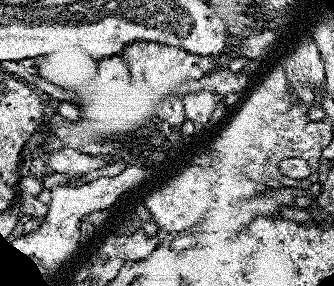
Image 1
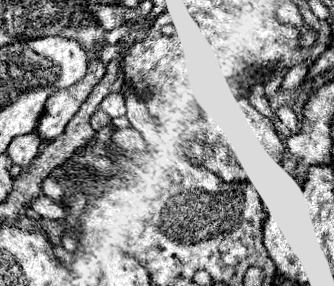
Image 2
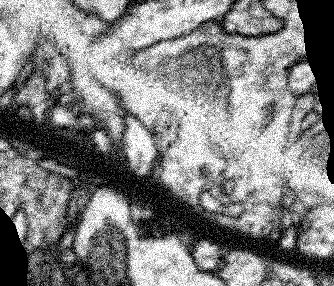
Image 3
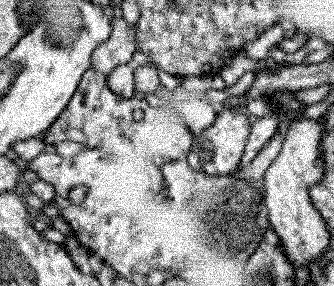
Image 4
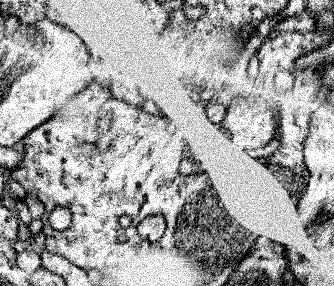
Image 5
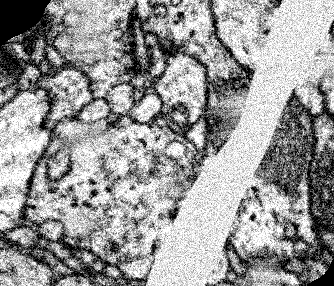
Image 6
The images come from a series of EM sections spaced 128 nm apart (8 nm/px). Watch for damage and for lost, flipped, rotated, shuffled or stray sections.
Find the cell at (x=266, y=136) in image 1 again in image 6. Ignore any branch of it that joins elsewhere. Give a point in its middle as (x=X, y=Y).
(x=107, y=0)

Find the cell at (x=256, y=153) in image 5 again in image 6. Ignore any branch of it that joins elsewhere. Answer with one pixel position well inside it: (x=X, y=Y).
(x=195, y=135)

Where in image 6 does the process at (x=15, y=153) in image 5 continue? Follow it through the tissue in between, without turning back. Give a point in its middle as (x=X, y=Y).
(x=25, y=237)

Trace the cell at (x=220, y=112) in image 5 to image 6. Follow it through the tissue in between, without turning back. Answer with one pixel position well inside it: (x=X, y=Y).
(x=145, y=110)

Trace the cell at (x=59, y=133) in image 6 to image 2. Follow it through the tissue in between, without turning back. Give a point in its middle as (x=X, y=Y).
(x=100, y=120)

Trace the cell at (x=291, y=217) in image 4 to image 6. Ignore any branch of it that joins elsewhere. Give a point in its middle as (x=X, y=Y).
(x=249, y=20)

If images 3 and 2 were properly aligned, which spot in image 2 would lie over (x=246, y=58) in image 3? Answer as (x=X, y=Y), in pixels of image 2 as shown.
(x=228, y=259)

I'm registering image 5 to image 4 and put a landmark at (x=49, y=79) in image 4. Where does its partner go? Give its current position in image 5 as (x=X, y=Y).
(x=23, y=102)

